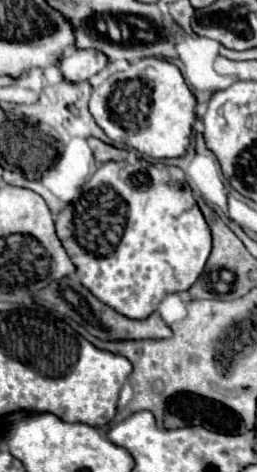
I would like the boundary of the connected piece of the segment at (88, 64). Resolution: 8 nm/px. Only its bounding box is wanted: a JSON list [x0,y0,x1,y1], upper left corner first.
[57,50,107,84]

